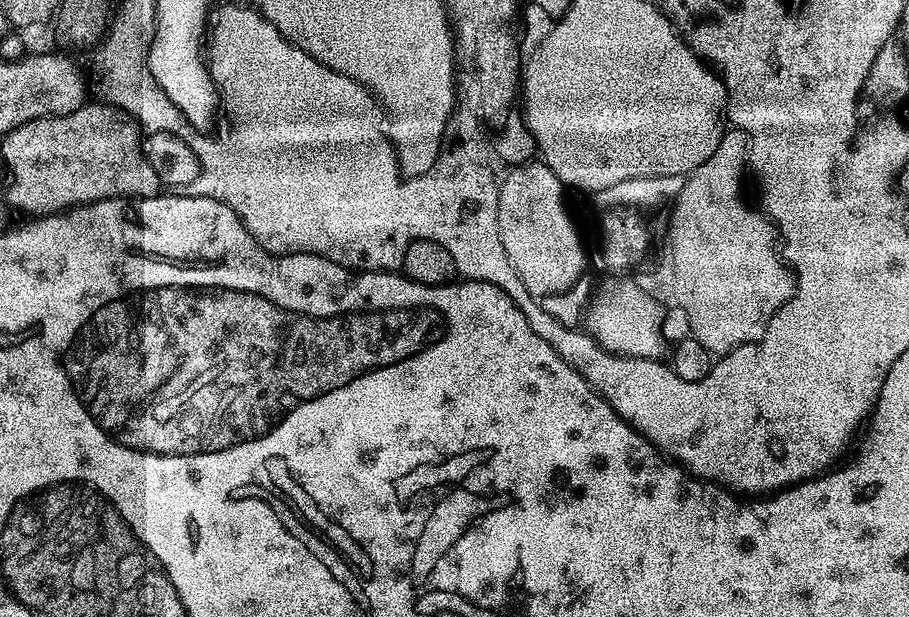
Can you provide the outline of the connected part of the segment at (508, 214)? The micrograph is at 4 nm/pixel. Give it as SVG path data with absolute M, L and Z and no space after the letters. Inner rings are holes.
M528 168L527 172L516 173L504 187L501 227L505 247L524 276L526 290L530 290L531 295L555 293L579 275L580 246L567 215L558 182L544 168Z

